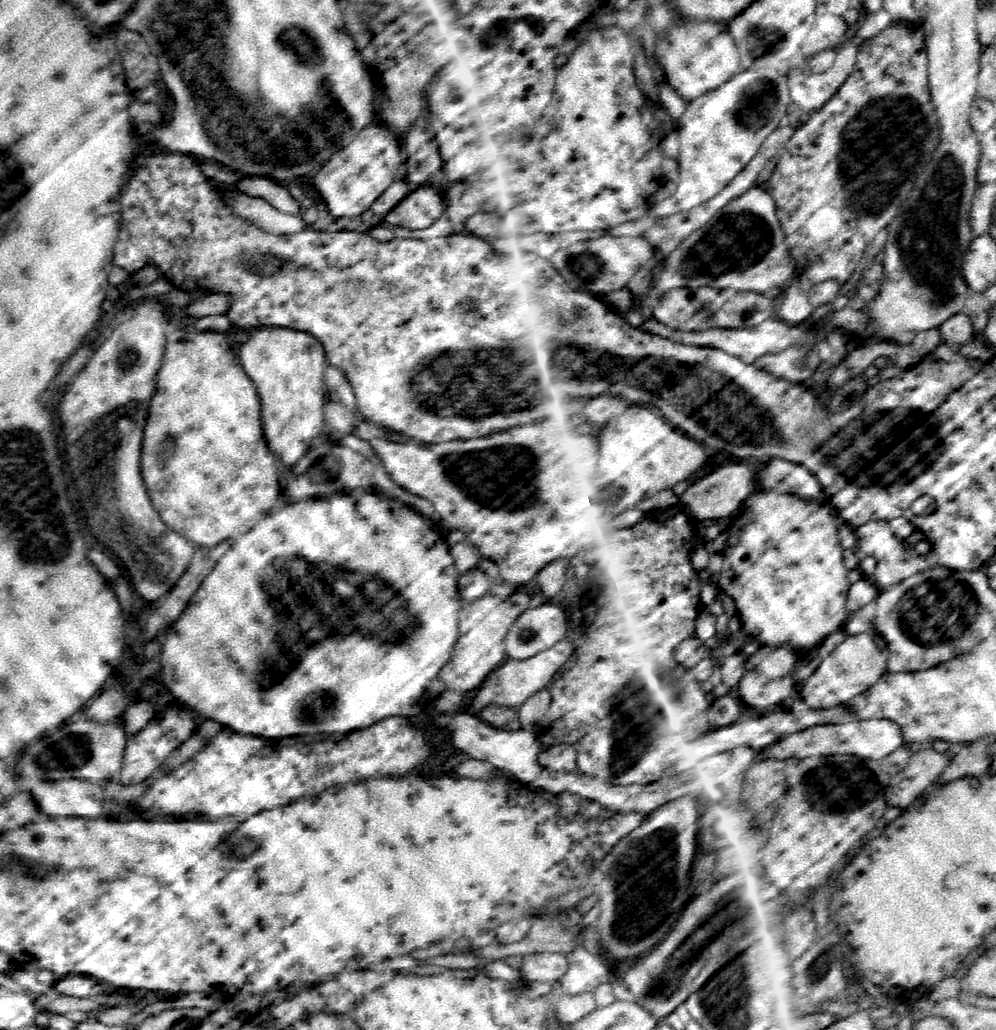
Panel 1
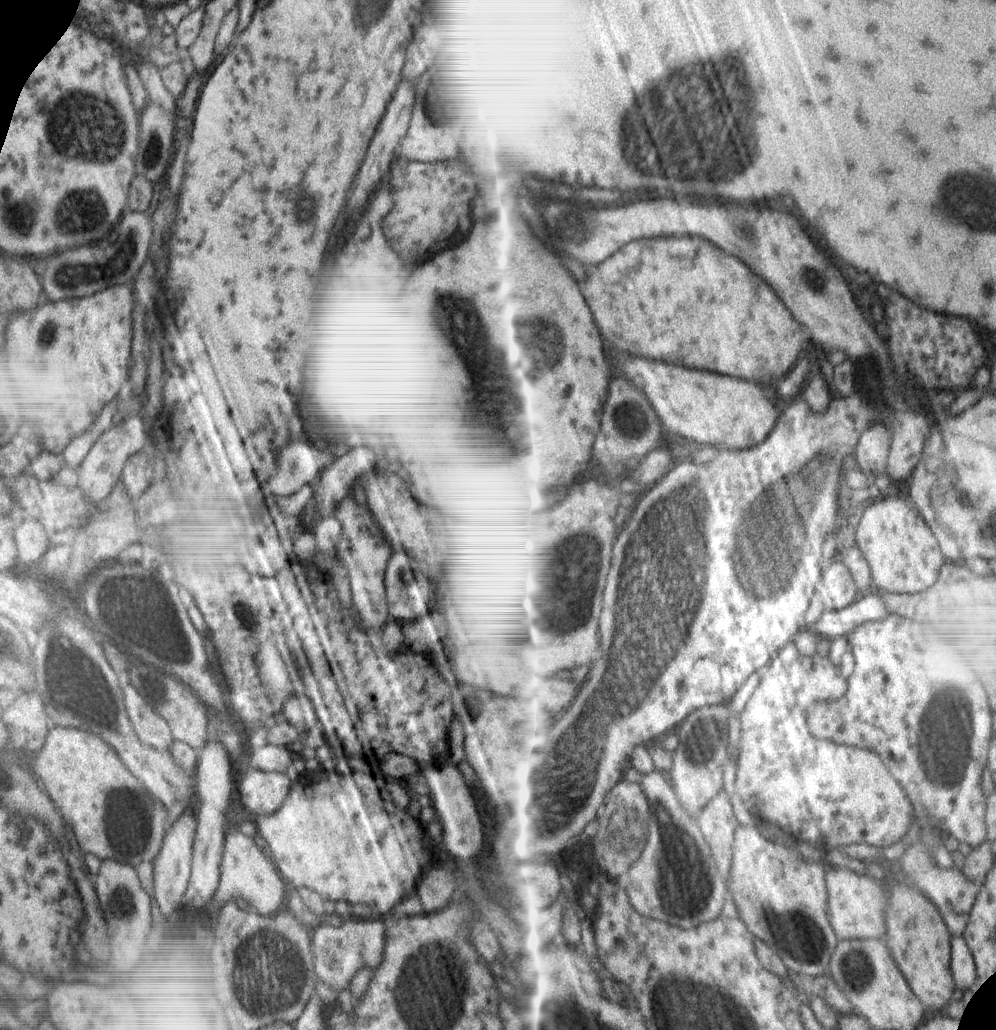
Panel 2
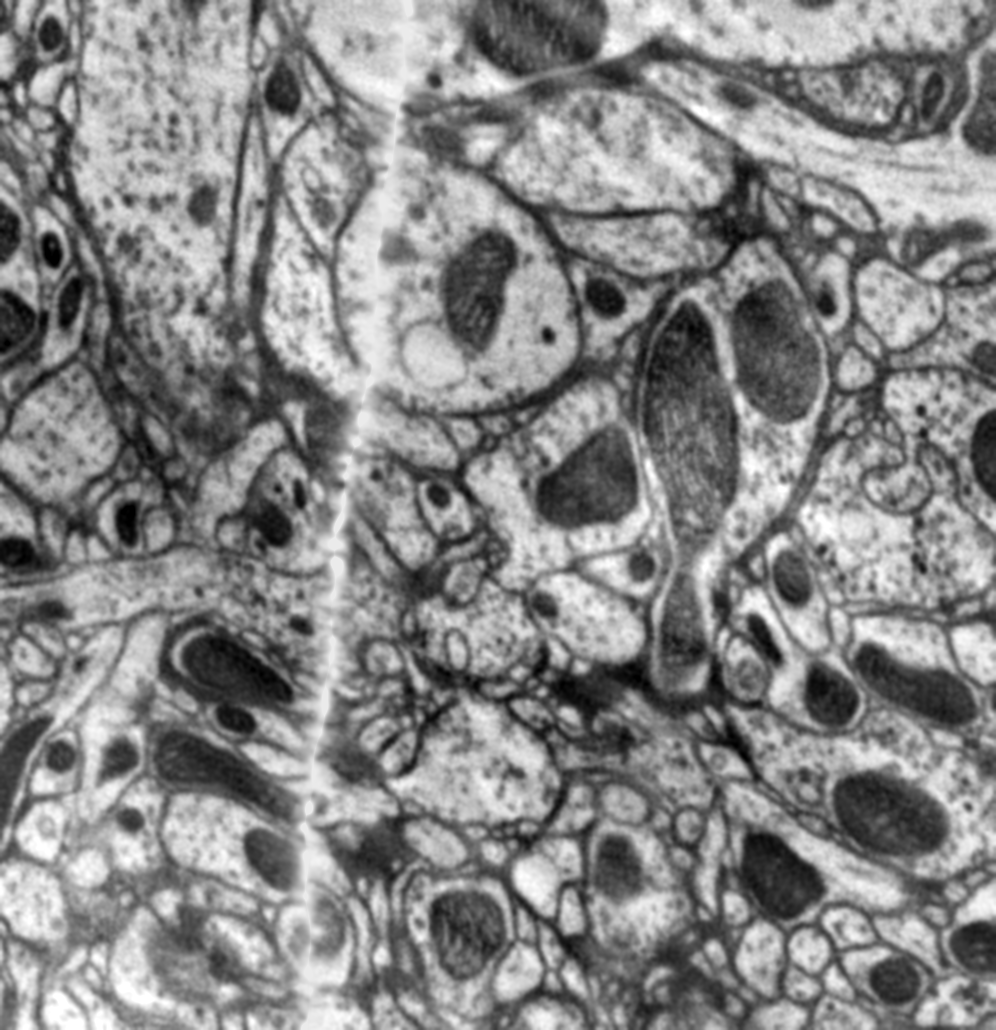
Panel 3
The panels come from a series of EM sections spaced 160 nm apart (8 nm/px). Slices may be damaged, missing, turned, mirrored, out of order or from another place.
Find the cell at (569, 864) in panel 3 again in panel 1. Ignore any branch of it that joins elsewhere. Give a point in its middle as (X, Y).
(897, 561)

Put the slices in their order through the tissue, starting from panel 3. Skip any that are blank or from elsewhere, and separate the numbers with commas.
3, 2, 1

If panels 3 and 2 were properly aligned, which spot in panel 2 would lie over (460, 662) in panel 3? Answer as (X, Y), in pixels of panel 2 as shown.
(360, 729)

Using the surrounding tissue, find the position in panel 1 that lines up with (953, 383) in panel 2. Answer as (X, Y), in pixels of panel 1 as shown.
(183, 173)

